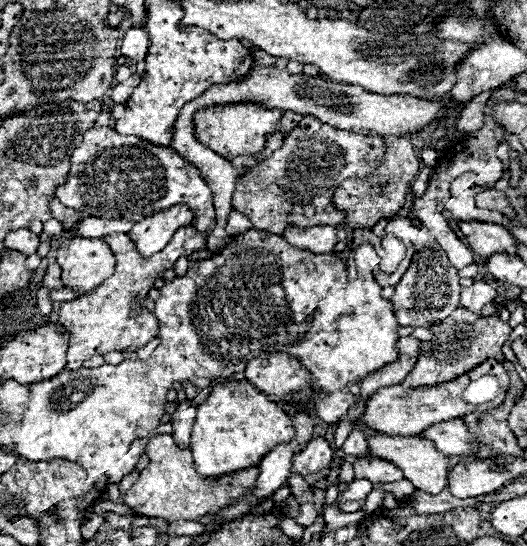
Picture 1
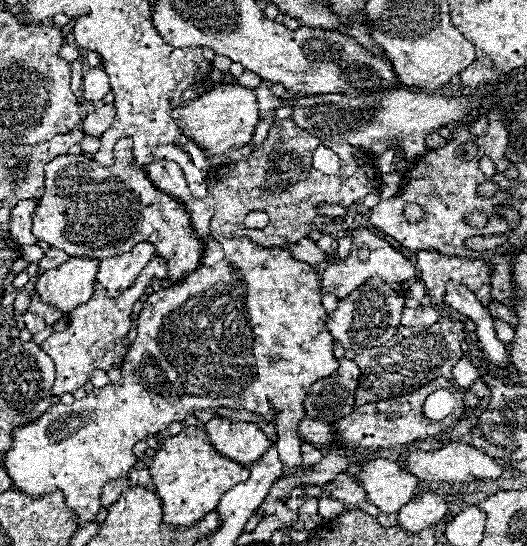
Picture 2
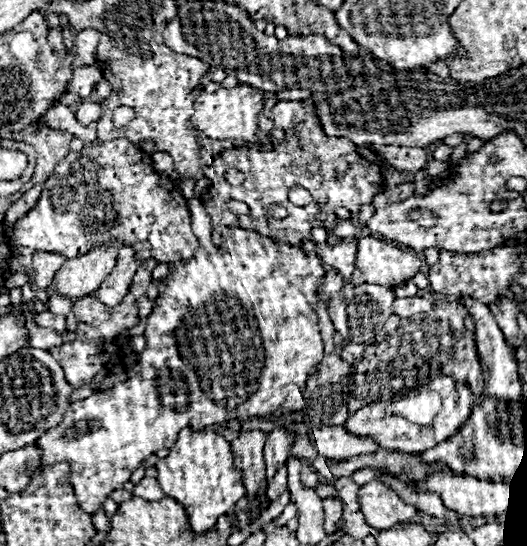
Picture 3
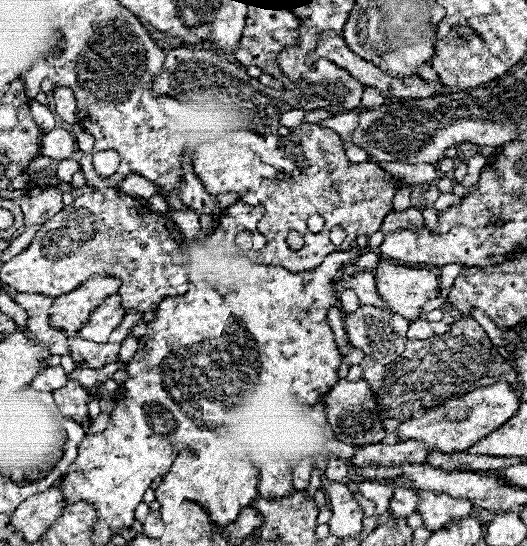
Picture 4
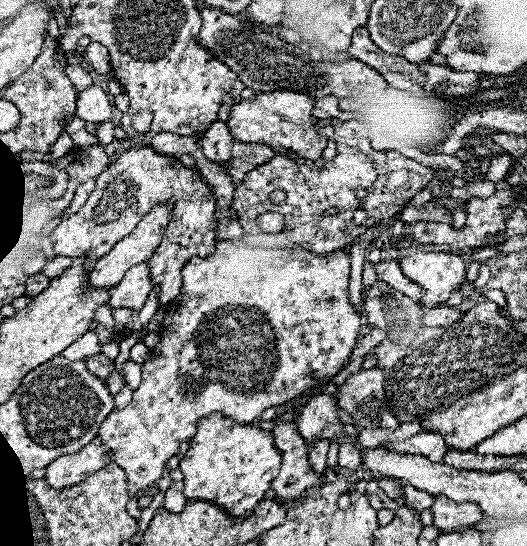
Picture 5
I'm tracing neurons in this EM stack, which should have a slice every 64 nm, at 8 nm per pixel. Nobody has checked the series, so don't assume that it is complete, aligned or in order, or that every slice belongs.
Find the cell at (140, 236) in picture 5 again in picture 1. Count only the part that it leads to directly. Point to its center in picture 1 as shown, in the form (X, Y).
(85, 263)

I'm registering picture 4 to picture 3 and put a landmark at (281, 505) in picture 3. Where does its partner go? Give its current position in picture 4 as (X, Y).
(309, 500)

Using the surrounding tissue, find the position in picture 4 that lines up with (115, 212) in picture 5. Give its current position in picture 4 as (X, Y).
(73, 249)

